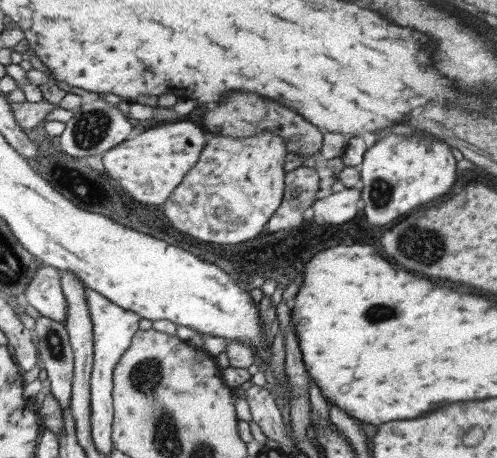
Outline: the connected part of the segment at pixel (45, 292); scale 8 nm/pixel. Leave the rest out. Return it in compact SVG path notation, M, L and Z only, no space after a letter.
M39 265L21 300L37 310L42 317L65 326L66 299L61 291L56 268Z

